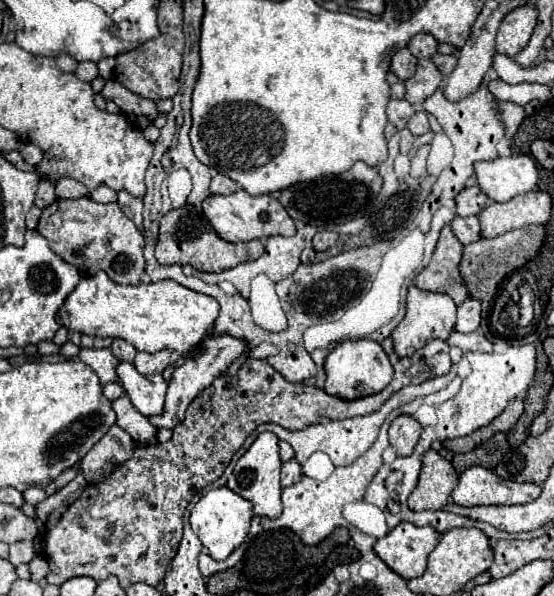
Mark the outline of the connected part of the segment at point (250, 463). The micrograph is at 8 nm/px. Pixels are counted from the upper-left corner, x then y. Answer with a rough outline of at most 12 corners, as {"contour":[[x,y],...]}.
{"contour":[[261,432],[227,488],[257,516],[279,518],[279,438]]}

